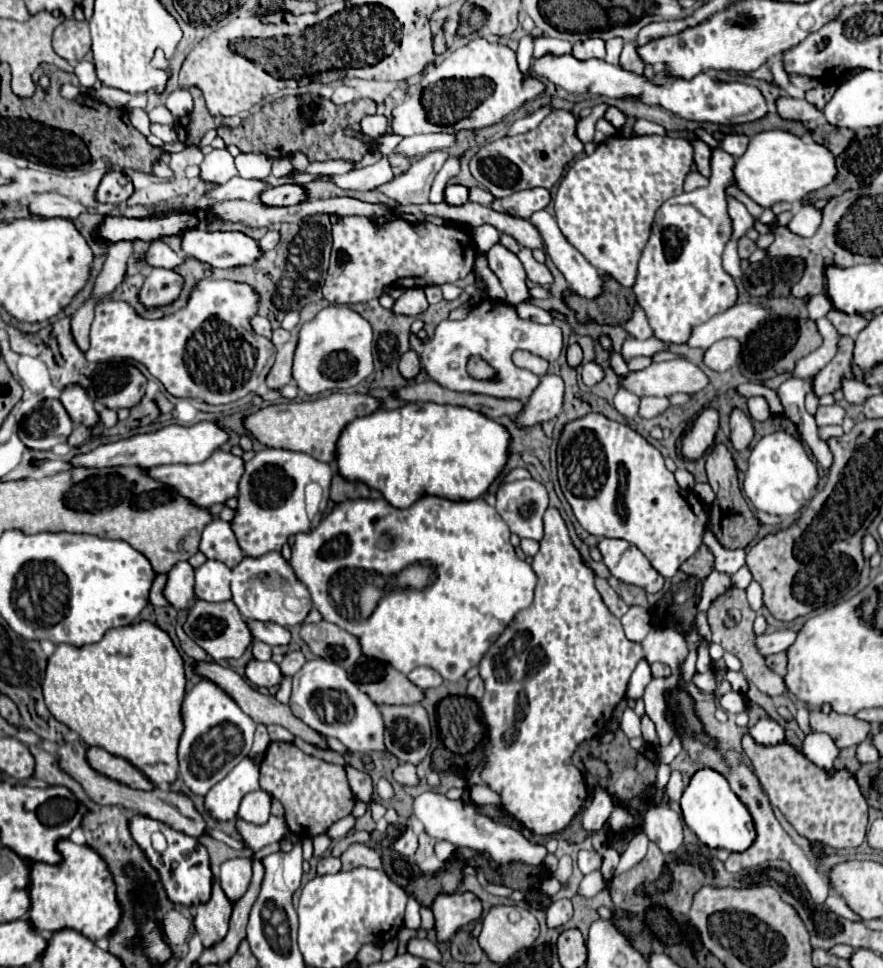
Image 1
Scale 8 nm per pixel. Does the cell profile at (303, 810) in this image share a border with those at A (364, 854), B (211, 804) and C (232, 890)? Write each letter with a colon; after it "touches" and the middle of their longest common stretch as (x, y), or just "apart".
A: apart
B: touches (258, 777)
C: apart

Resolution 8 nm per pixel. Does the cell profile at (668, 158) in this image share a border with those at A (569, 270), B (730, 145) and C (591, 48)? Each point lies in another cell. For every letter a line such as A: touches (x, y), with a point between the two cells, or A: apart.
A: touches (575, 246)
B: apart
C: apart

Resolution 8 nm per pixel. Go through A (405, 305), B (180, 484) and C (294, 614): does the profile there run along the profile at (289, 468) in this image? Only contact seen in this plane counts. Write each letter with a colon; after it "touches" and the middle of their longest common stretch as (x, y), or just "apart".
A: apart
B: touches (239, 479)
C: touches (261, 556)

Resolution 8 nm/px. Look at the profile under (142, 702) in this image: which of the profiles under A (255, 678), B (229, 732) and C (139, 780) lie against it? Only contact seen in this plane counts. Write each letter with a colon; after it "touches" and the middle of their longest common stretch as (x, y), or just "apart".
A: apart
B: touches (180, 735)
C: touches (125, 760)

